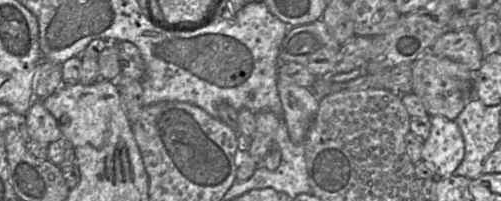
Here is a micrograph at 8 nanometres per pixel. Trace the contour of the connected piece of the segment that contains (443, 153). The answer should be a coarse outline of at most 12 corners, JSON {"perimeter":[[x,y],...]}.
{"perimeter":[[431,116],[422,160],[453,175],[465,143],[456,121]]}

